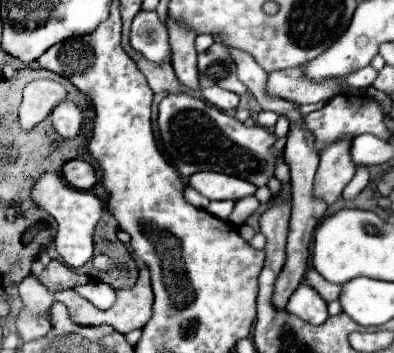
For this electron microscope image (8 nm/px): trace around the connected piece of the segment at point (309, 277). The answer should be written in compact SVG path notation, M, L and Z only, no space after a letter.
M314 269L312 271L308 271L306 273L306 281L308 281L308 285L312 285L320 295L322 295L322 299L324 301L336 301L338 299L338 293L342 293L342 285L334 285L334 283L330 283L330 281L326 281L320 273L316 273Z

